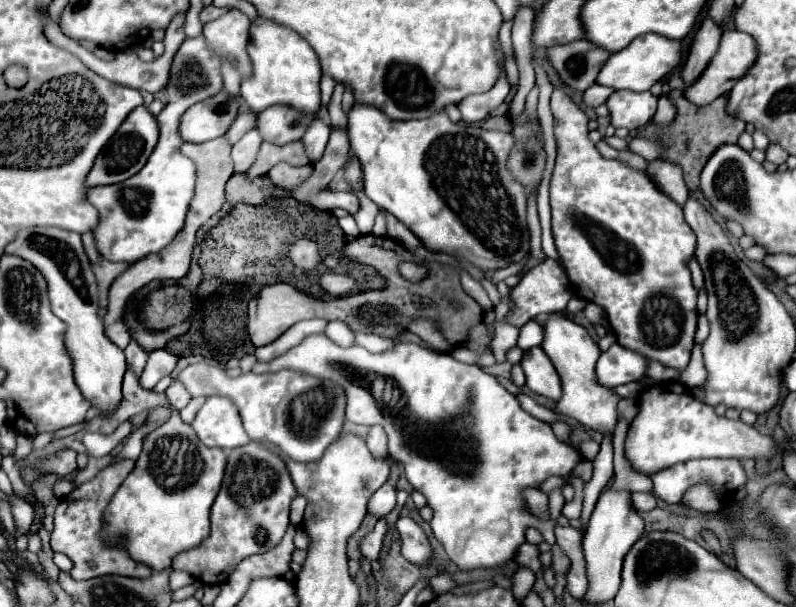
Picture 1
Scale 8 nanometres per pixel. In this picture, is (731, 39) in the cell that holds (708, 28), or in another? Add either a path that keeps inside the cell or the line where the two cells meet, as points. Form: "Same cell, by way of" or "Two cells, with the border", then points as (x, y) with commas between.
Two cells, with the border (683, 88), (693, 86), (706, 71), (708, 64), (711, 64), (714, 56), (718, 53), (723, 31)

